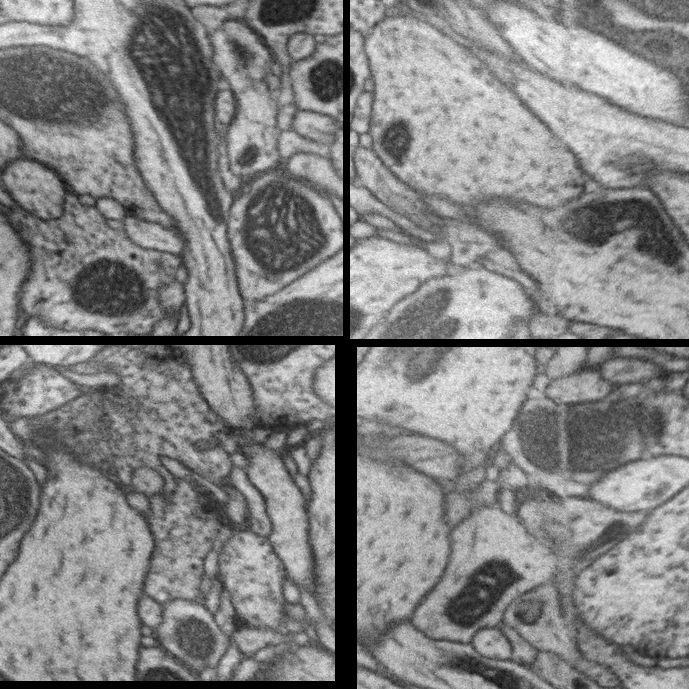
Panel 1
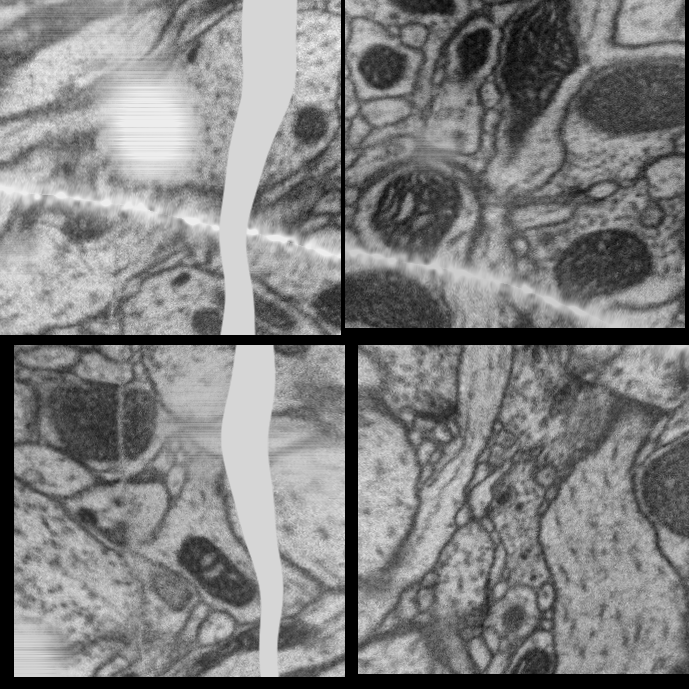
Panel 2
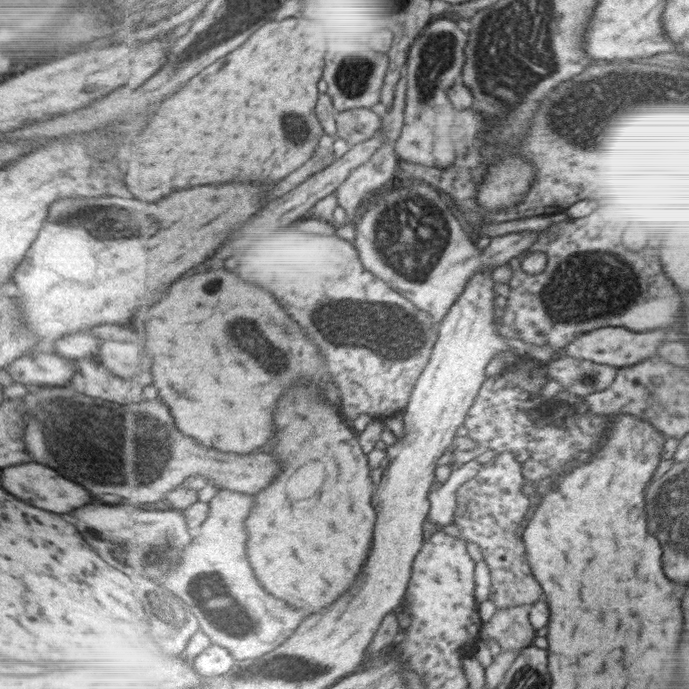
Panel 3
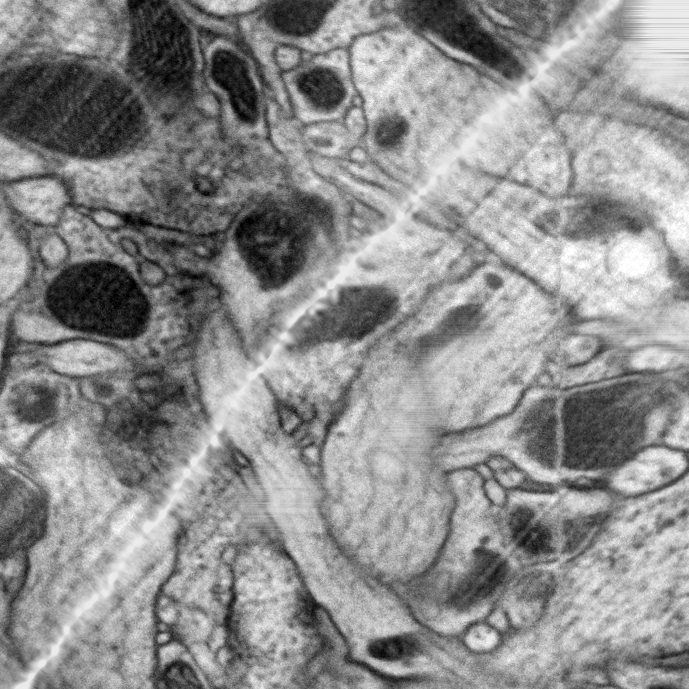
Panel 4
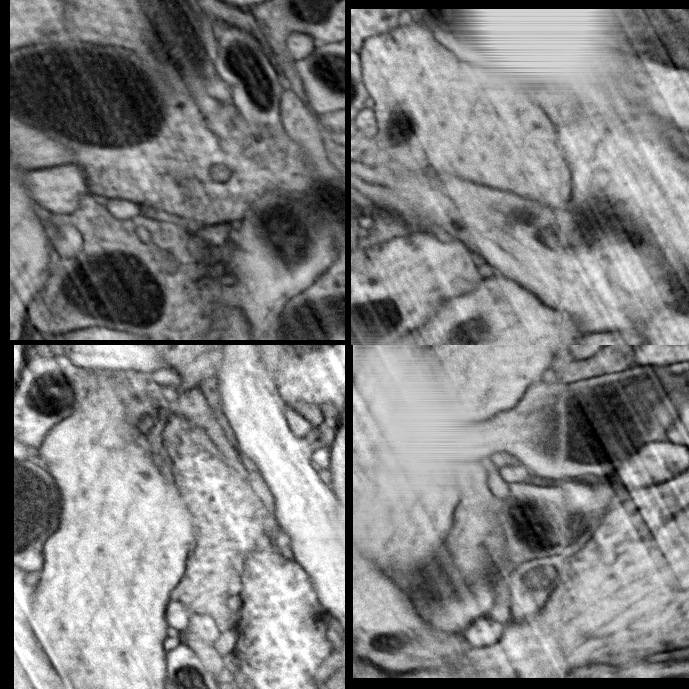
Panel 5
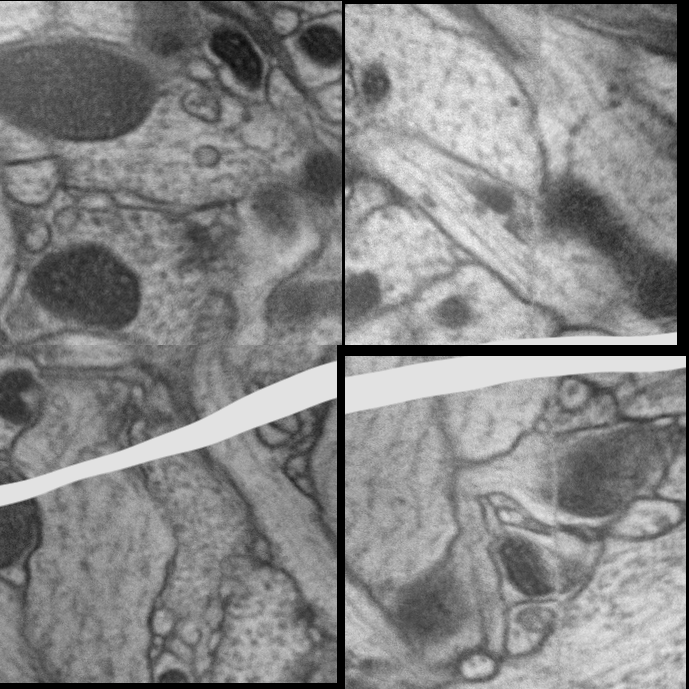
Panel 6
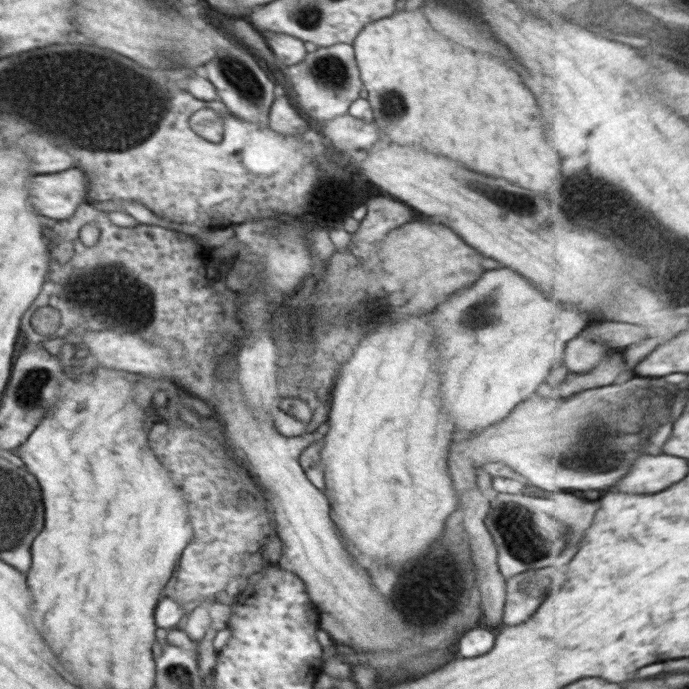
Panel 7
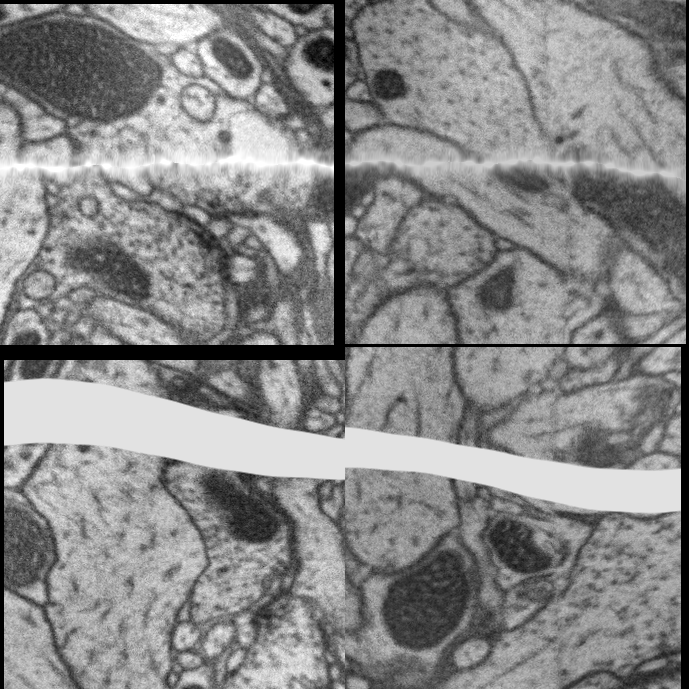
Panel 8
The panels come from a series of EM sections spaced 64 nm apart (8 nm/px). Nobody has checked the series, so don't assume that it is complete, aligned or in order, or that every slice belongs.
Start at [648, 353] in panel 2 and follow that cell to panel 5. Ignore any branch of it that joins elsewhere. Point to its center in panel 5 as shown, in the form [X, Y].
[48, 389]

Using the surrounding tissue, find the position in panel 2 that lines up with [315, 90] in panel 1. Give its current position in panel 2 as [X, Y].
[396, 77]

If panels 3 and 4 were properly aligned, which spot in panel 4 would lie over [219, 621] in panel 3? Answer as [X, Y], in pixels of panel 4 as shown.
[476, 598]

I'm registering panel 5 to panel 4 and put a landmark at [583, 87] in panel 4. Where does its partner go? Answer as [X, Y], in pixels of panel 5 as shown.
[584, 101]

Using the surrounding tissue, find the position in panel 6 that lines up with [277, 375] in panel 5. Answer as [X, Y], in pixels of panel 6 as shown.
[248, 352]

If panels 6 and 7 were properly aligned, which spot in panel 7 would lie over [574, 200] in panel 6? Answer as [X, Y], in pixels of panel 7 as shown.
[593, 196]

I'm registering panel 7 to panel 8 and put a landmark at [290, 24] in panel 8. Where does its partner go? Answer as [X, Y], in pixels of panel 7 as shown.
[300, 41]

